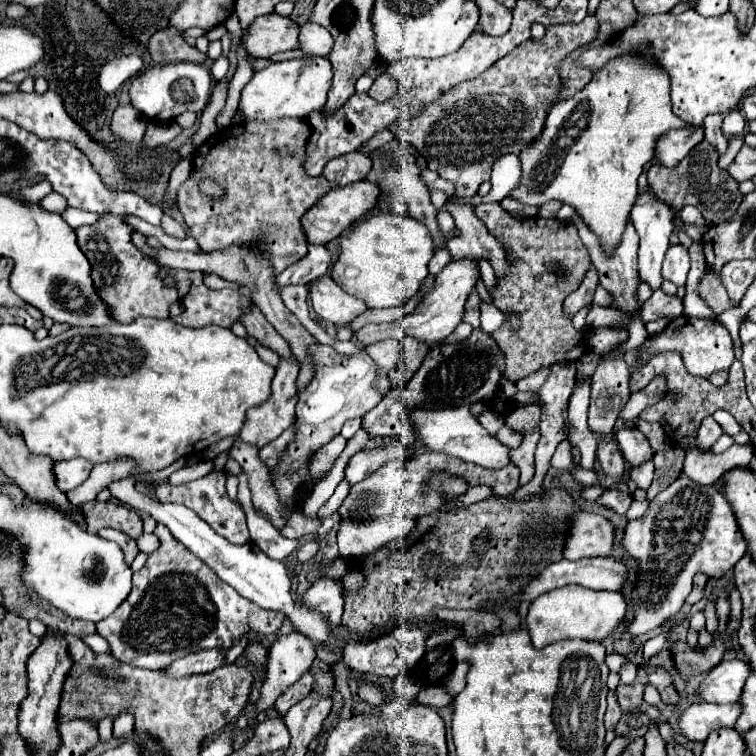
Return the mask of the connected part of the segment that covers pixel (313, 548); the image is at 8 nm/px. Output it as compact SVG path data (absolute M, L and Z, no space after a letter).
M310 539L310 541L306 541L300 549L298 549L298 561L300 563L306 563L306 561L310 561L316 553L318 553L318 549L320 549L320 545L318 545L318 541L316 539Z

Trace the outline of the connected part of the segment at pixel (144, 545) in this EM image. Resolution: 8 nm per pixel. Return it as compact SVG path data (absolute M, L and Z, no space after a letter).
M142 533L136 543L138 543L138 549L140 549L142 553L146 553L146 555L150 555L150 553L152 553L154 549L158 549L158 545L160 545L160 541L158 541L158 537L156 537L154 533Z

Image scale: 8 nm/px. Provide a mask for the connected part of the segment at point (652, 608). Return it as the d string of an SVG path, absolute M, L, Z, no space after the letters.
M682 473L668 489L656 495L644 517L628 521L622 547L638 561L638 577L630 595L634 617L626 629L630 635L642 635L670 621L682 609L696 573L706 573L716 581L724 577L742 559L746 541L724 495L712 485L700 485Z

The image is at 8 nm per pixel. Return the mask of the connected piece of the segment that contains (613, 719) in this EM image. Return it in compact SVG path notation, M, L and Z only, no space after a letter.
M610 691L610 693L608 693L608 711L606 711L606 717L604 717L606 727L608 727L608 729L614 727L614 725L618 723L620 715L622 715L622 711L620 711L620 705L618 705L618 701L616 701L616 693Z

